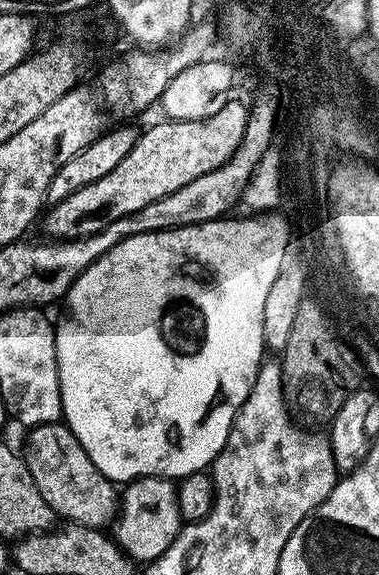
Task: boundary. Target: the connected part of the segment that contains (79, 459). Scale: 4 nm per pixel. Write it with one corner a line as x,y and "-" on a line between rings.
63,422
47,423
31,428
22,446
24,463
38,485
38,493
46,497
46,505
64,521
80,523
84,527
102,529
111,524
118,511
118,487
90,461
86,449

